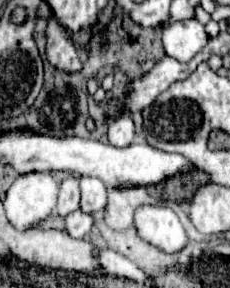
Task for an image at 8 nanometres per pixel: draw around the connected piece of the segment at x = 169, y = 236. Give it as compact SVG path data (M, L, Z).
M144 205L136 211L138 235L164 253L178 253L186 247L188 235L172 209Z

